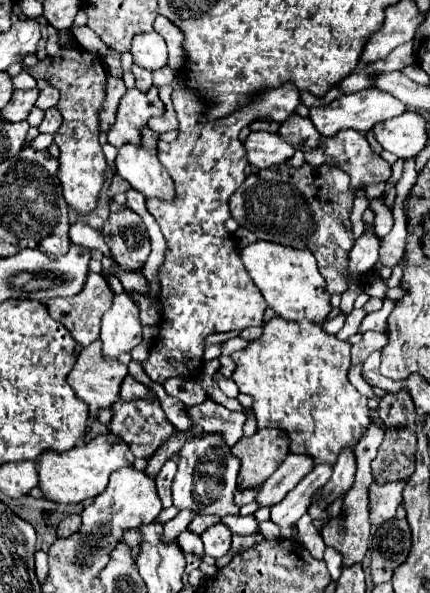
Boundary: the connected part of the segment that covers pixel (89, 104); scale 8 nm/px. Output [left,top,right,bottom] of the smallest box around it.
[25,44,105,214]

